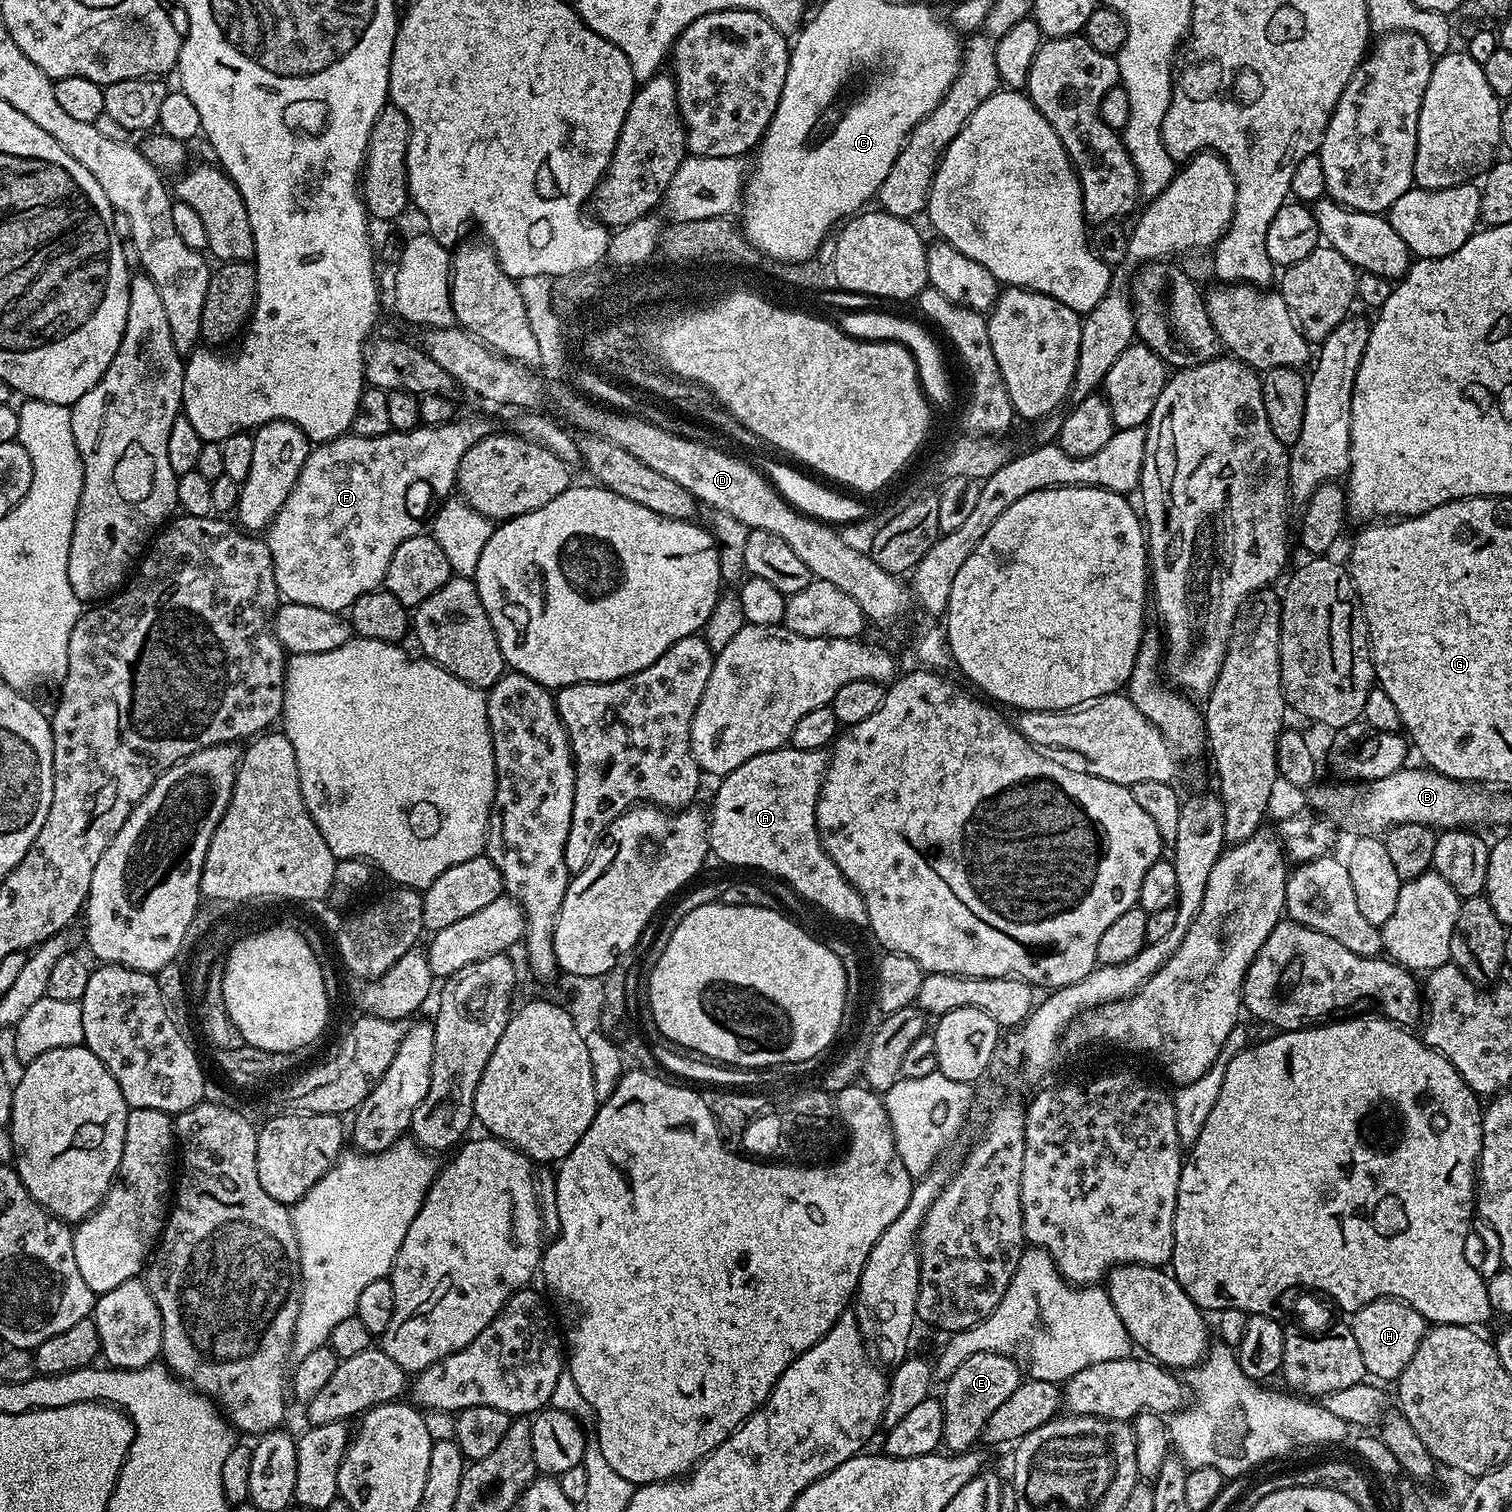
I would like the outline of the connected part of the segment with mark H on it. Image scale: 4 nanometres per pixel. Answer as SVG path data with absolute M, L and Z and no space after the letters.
M1395 1298L1375 1300L1351 1313L1350 1327L1354 1342L1358 1342L1358 1350L1362 1353L1365 1373L1369 1377L1377 1376L1372 1377L1377 1381L1395 1381L1400 1377L1410 1358L1414 1358L1426 1333L1424 1316L1403 1300Z

